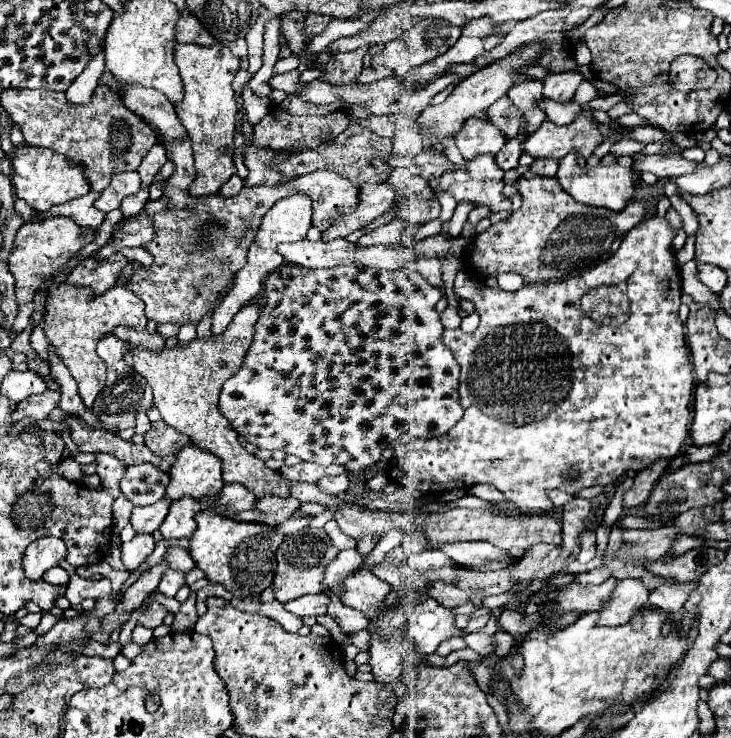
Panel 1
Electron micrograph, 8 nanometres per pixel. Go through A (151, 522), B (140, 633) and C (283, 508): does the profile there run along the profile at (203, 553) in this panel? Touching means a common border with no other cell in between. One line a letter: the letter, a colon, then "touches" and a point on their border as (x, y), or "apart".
A: apart
B: apart
C: touches (264, 525)

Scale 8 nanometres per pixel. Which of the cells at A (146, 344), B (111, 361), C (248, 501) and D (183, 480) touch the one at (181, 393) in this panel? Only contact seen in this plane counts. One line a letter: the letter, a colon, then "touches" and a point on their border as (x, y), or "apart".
A: touches (145, 350)
B: touches (139, 374)
C: touches (244, 486)
D: touches (213, 455)

